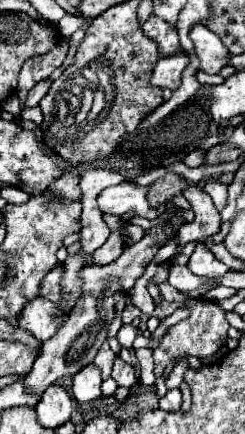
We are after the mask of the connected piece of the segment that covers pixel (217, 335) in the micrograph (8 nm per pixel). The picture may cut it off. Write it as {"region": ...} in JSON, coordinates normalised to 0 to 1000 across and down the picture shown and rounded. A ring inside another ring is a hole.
{"region":[[[771,689],[763,698],[747,698],[780,712],[780,730],[706,749],[690,758],[690,767],[657,781],[657,795],[624,809],[633,823],[633,864],[665,864],[673,846],[690,841],[690,832],[706,832],[706,823],[755,823],[755,818],[788,818],[812,827],[837,823],[869,823],[910,795],[910,781],[927,774],[935,744],[918,735],[918,717],[869,698],[869,694],[837,694],[837,689]]]}

